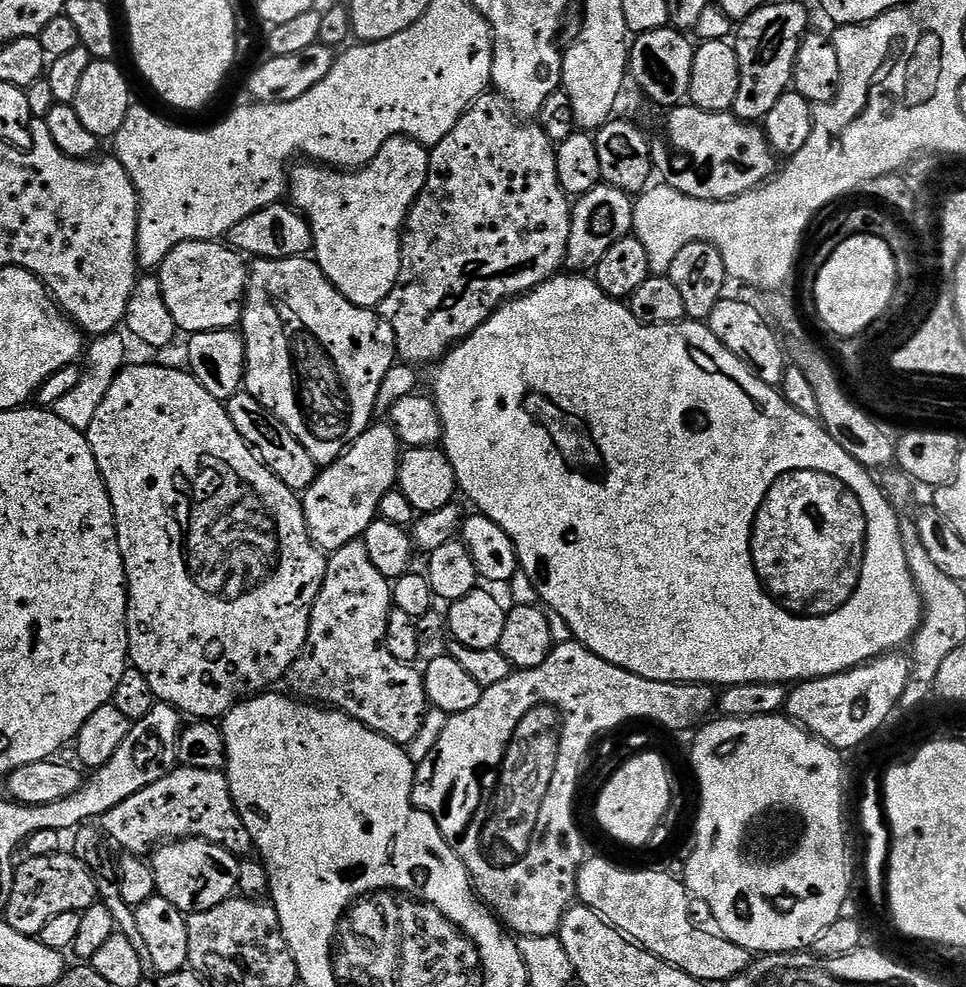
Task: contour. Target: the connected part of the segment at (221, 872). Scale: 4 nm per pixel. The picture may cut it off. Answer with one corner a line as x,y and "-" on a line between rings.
208,840
165,842
151,853
150,863
157,893
166,898
166,902
178,906
182,913
214,910
214,906
237,895
241,861
222,846

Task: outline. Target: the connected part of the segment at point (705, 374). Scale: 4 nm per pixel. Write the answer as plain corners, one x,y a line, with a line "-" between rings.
557,274
544,284
539,284
531,292
517,296
506,304
501,304
489,320
474,334
467,336
461,344
457,344
450,352
444,353
442,359
435,365
436,373
432,376
432,389
430,395
436,401
438,414
442,418
442,430
444,439
442,451
450,458
450,466
454,466
456,482
462,496
465,496
473,504
475,511
481,516
490,518
506,530
508,537
514,542
516,556
520,560
519,571
532,583
537,597
551,611
562,614
566,626
570,626
575,643
583,644
598,658
626,670
630,674
638,674
647,680
657,680
667,684
711,684
713,686
738,686
739,684
782,684
785,686
795,685
801,680
817,680
834,674
849,672
859,664
866,664
877,656
886,656
909,643
912,637
920,630
922,623
922,605
920,595
916,589
914,578
910,574
910,566
906,562
906,550
902,546
901,517
892,506
892,501
884,495
880,488
877,477
867,468
863,468
838,442
829,434
819,420
806,418
794,406
790,406
787,400
777,389
766,386
753,369
749,368
743,360
740,360
714,334
708,329
707,323
687,318
679,324
643,324
634,318
631,307
627,303
615,300
607,296
600,289
595,279
588,274

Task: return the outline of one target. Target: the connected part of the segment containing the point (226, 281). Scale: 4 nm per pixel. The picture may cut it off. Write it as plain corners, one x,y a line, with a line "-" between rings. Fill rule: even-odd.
199,240
174,246
161,262
158,275
162,298
166,298
170,318
174,318
177,329
184,334
235,329
244,314
248,269
245,257
224,242

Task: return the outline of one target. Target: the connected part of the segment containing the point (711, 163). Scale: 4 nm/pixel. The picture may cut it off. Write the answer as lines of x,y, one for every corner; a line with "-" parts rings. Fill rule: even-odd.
677,106
667,116
668,140
688,159
685,172
672,172
666,177
668,187
699,200
733,200
764,183
777,171
778,160
768,145
763,127
739,120
732,112
707,112
691,106

